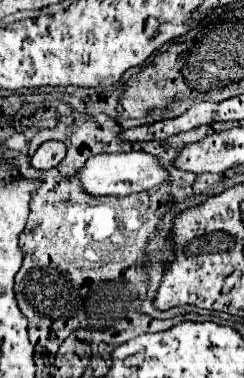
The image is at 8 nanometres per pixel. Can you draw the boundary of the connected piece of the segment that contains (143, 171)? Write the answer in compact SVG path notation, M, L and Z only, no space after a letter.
M136 151L136 153L120 153L120 155L94 155L88 159L84 171L80 173L82 185L90 195L116 195L116 197L126 197L132 193L148 191L154 189L162 183L170 181L168 169L160 163L156 155Z

